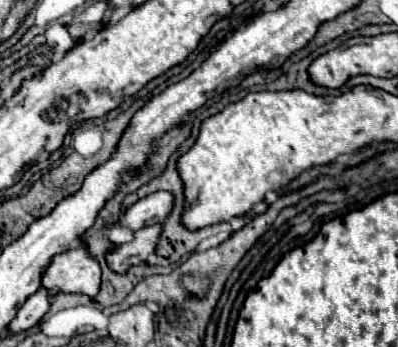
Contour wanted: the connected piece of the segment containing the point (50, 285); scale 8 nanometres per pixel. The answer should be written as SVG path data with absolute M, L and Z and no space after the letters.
M79 247L55 255L43 271L41 283L51 293L63 291L95 297L99 293L101 269L97 261L91 259L83 247Z

